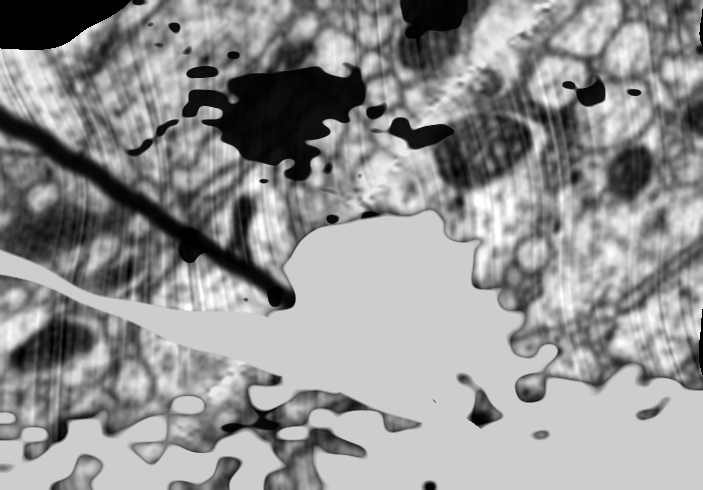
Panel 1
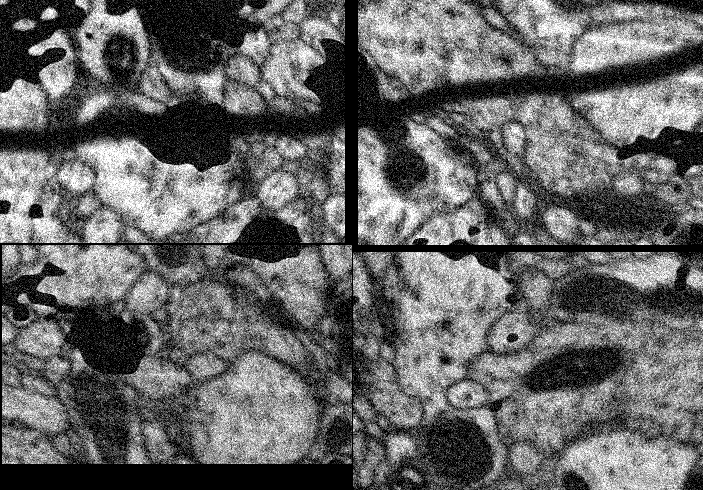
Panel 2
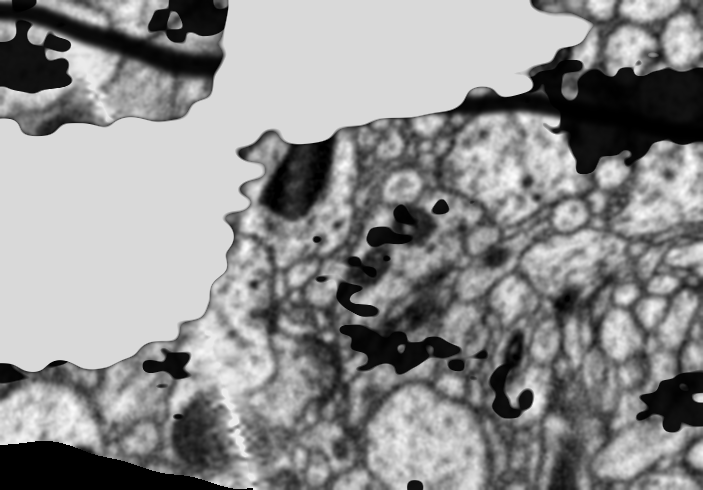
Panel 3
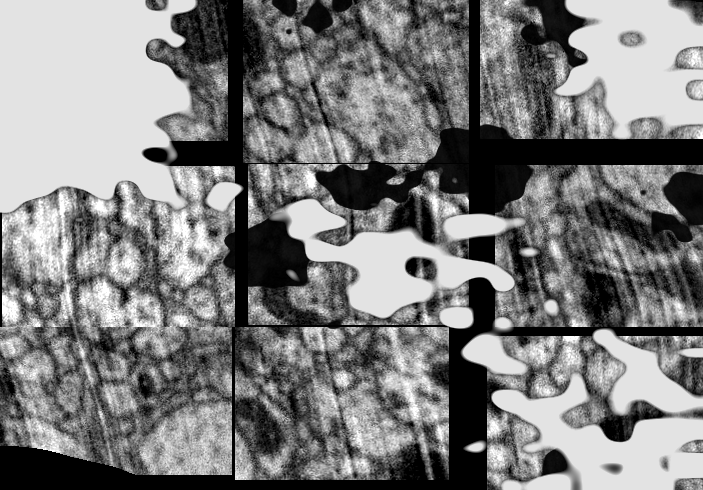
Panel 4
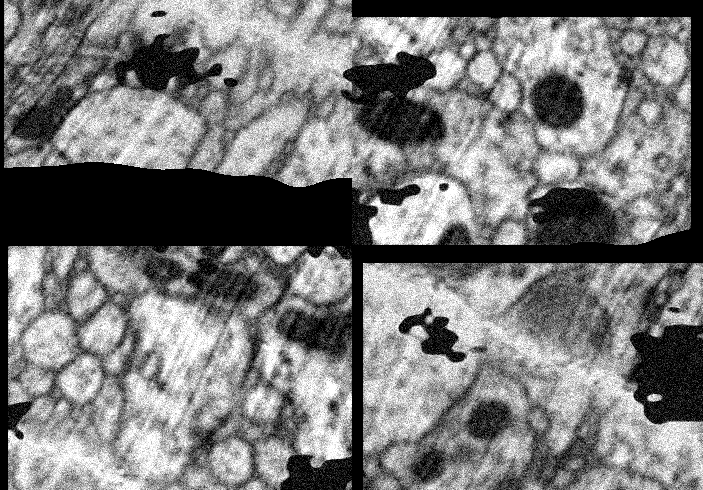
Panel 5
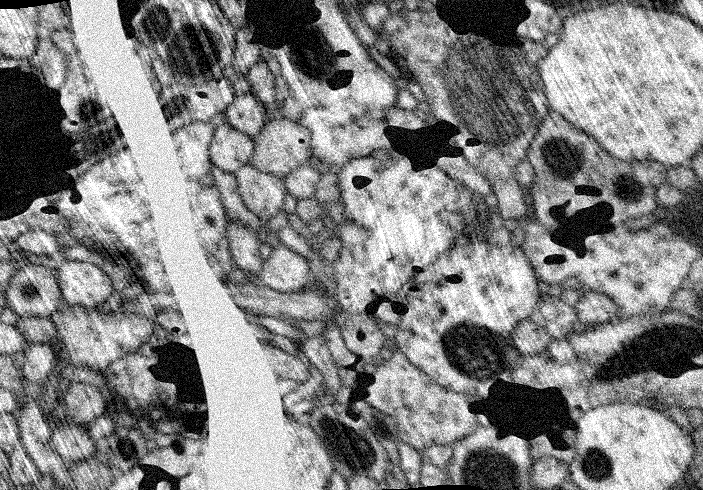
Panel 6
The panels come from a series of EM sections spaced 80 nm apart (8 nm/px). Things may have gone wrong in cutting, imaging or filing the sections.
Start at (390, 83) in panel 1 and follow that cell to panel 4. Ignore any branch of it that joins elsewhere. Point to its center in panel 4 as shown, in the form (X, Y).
(281, 110)

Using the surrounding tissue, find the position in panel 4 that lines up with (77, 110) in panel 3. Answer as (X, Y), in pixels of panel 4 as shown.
(637, 222)

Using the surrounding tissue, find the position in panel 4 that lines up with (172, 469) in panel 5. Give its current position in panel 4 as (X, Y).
(179, 272)

